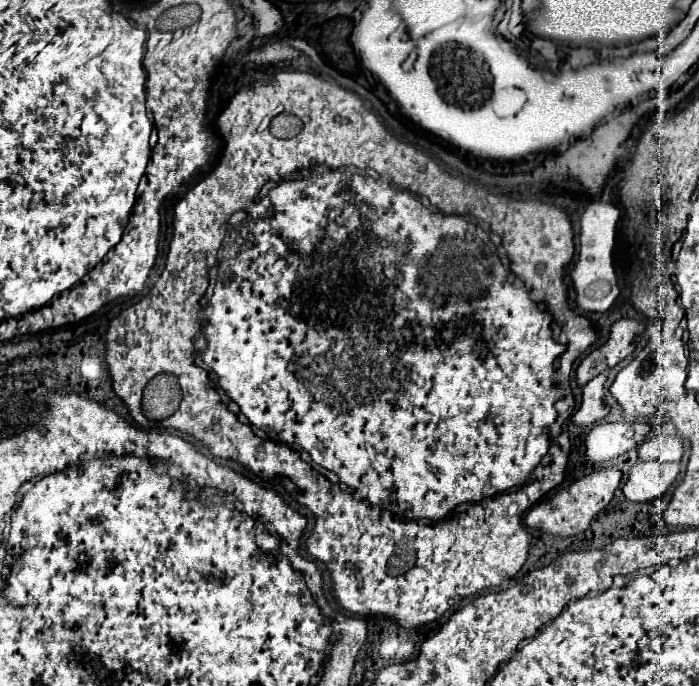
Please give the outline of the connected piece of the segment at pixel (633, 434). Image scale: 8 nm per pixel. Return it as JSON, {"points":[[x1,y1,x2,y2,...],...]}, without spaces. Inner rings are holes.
{"points":[[602,423,586,437,586,457,592,463,608,463,618,455,638,447,650,425,646,423]]}

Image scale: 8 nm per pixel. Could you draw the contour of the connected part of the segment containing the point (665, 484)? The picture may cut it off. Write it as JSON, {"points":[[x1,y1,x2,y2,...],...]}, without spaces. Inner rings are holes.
{"points":[[638,461,628,475,622,491,630,501,652,501,666,493,672,481,678,477,678,463,658,463,658,461]]}

